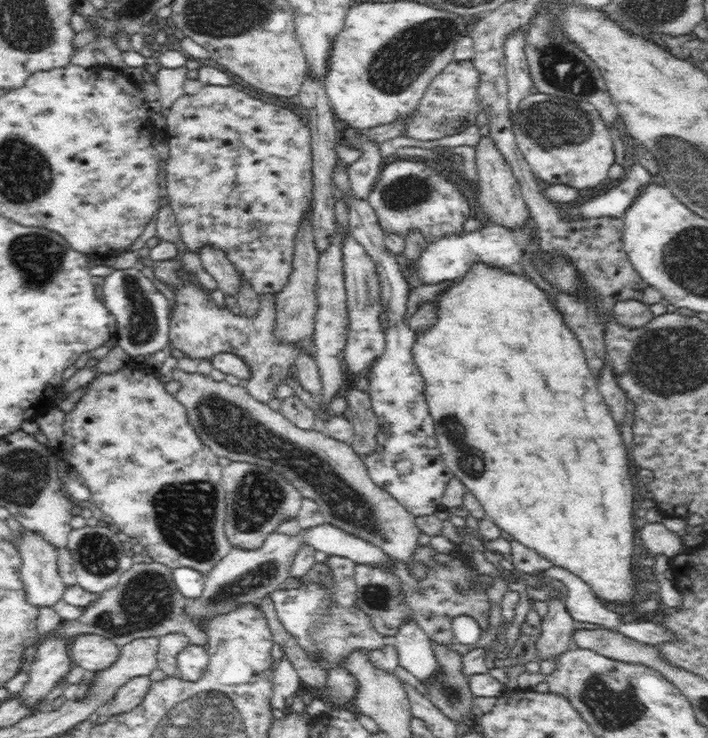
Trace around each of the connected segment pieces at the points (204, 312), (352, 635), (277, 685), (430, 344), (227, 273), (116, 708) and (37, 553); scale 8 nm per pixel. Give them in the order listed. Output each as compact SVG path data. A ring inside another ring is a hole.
M160 260L154 261L149 269L154 272L153 280L160 281L167 286L170 286L174 292L174 310L169 313L169 342L172 348L181 350L185 356L200 360L203 358L209 359L216 356L218 353L230 353L239 356L250 369L250 378L241 379L241 385L256 399L263 403L268 403L269 400L274 400L274 390L276 386L280 386L288 374L290 368L294 366L294 360L302 354L304 348L301 343L288 343L288 341L278 341L274 335L274 326L276 326L276 307L274 293L262 293L259 295L259 307L253 315L236 315L229 312L228 307L218 307L212 299L211 291L198 282L190 282L182 276L178 276L178 271L183 268L183 262L178 260Z
M328 556L325 561L332 569L334 580L330 586L302 583L299 588L276 589L268 595L274 604L278 618L286 627L298 646L312 659L320 657L333 665L340 664L352 651L373 651L387 645L390 639L376 632L368 615L356 605L356 581L354 580L357 562L345 556Z
M286 655L274 665L273 671L271 706L285 712L289 708L290 698L296 696L296 692L300 690L301 680Z
M484 263L475 265L464 278L452 281L450 288L434 298L434 303L438 307L438 320L428 330L416 333L412 356L425 382L425 399L434 419L435 436L447 469L454 472L454 478L460 480L478 499L487 518L512 535L514 540L535 550L553 566L559 566L581 578L600 601L618 606L630 604L637 594L636 579L632 573L637 530L632 519L634 486L630 470L626 472L624 442L614 418L608 412L608 406L604 404L602 394L598 392L597 379L588 370L580 341L563 321L558 307L554 307L555 303L550 302L548 295L525 277L524 273L514 274L506 269L494 269Z
M204 245L199 250L199 257L204 269L213 276L220 290L224 294L235 297L235 292L238 292L242 277L227 258L226 253L210 245Z
M148 676L131 678L117 690L114 698L102 707L102 712L112 716L136 708L146 696L150 684L151 681Z
M23 529L19 534L22 535L16 544L22 559L20 578L24 583L27 602L41 607L54 607L64 596L65 584L62 582L57 566L57 550L49 544L40 534L35 534L30 530Z

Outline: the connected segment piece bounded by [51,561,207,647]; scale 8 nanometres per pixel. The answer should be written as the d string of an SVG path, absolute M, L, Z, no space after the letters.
M156 561L134 563L130 570L120 576L114 588L104 591L98 600L83 609L82 616L60 623L51 632L66 640L81 634L98 634L114 641L119 647L137 638L160 637L177 632L187 636L193 645L204 645L207 633L188 617L186 602L186 597L174 582L171 568Z

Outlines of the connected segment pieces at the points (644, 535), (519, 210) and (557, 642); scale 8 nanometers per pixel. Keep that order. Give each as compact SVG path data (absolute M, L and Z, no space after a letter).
M647 523L644 528L640 530L640 540L644 543L648 552L652 554L665 554L668 557L676 556L680 554L686 548L681 542L678 534L668 530L664 524Z
M490 136L481 137L476 144L475 163L479 176L477 202L491 223L507 229L522 229L531 214L526 206L519 182L512 167L496 148Z
M566 597L548 602L548 613L541 620L540 635L536 639L536 660L560 656L571 646L571 636L578 624L566 609Z

